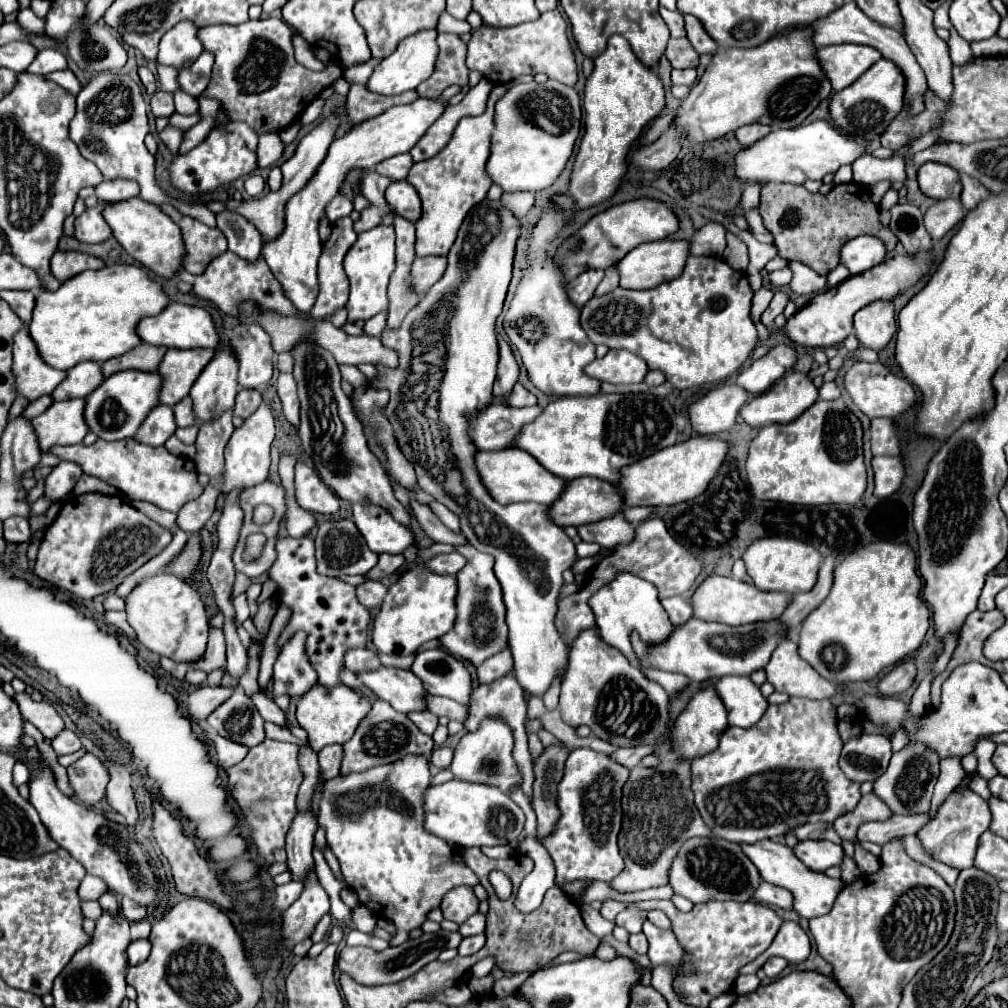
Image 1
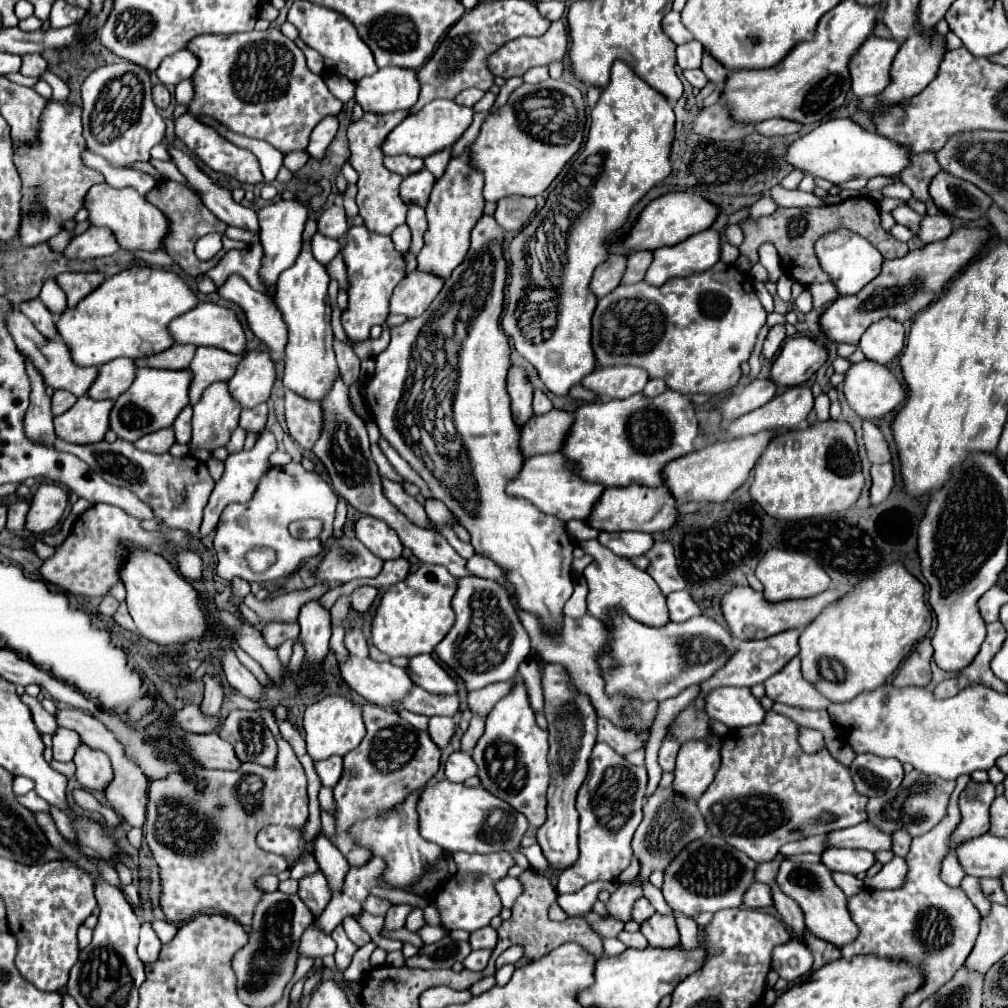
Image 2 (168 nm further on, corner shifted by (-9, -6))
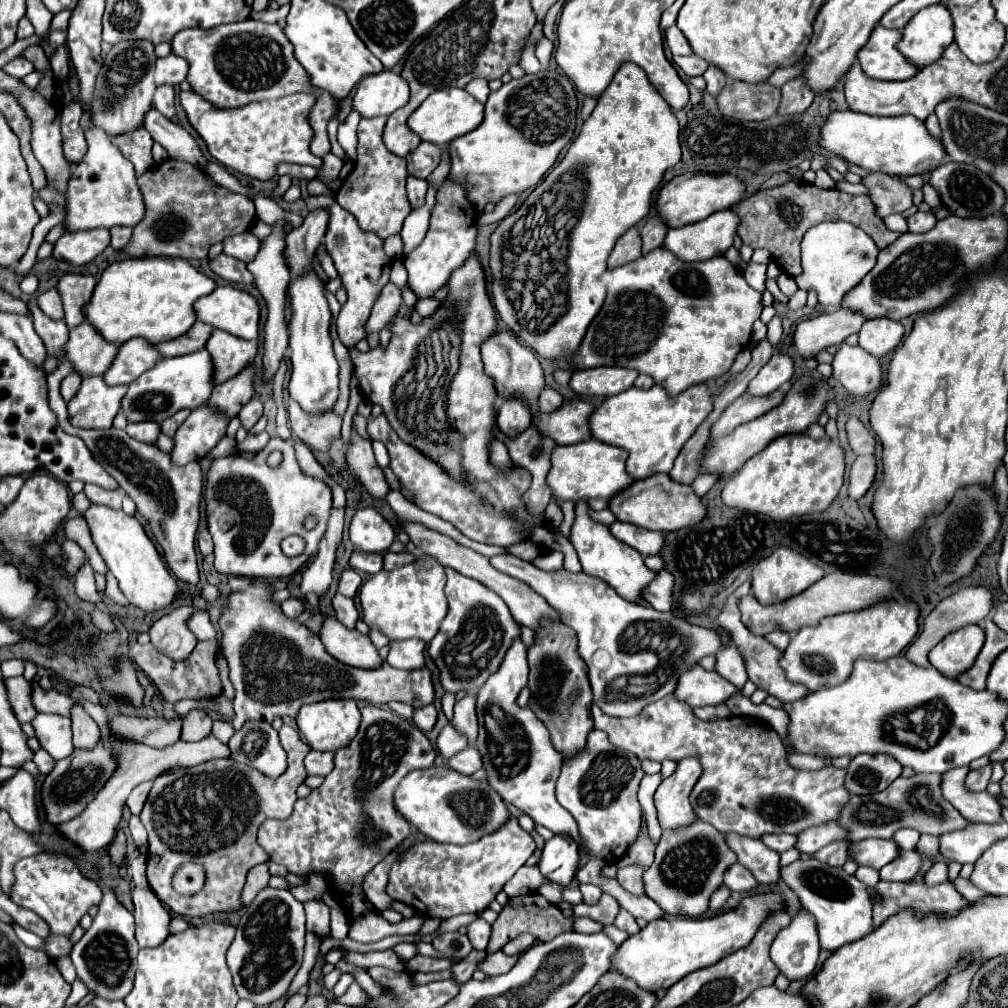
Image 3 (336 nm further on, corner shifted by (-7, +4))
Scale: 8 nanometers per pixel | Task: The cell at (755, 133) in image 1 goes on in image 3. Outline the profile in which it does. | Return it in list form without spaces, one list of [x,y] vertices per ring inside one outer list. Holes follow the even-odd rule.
[[[792,78],[782,86],[782,104],[778,114],[798,114],[804,112],[814,100],[812,88],[804,84],[804,78]]]

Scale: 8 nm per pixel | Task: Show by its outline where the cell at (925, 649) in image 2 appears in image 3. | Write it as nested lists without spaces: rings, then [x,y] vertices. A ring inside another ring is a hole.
[[[978,586],[978,588],[962,588],[958,590],[956,594],[944,598],[942,602],[938,602],[938,606],[932,610],[932,614],[924,620],[924,632],[912,642],[912,646],[908,648],[906,652],[906,658],[912,660],[914,664],[918,666],[930,666],[928,662],[928,652],[940,642],[944,640],[944,636],[948,636],[950,632],[958,630],[958,628],[964,628],[968,624],[980,624],[992,610],[992,592],[984,586]]]

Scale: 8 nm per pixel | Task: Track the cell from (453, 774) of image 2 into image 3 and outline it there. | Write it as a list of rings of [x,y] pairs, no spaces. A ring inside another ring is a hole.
[[[464,748],[460,754],[456,754],[448,760],[448,766],[460,774],[472,776],[476,770],[482,768],[482,758],[476,748]]]

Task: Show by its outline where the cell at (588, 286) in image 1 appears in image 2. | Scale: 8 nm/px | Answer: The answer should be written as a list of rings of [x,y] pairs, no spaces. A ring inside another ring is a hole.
[[[608,256],[594,270],[594,276],[590,282],[590,292],[594,292],[596,298],[606,296],[608,292],[612,292],[620,284],[624,270],[626,270],[626,258],[624,256]]]

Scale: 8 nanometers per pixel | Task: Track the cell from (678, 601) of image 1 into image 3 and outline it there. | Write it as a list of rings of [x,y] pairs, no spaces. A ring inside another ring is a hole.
[[[660,570],[656,578],[644,588],[642,596],[652,604],[656,610],[670,610],[674,606],[674,596],[672,596],[672,586],[674,578],[670,572]]]

